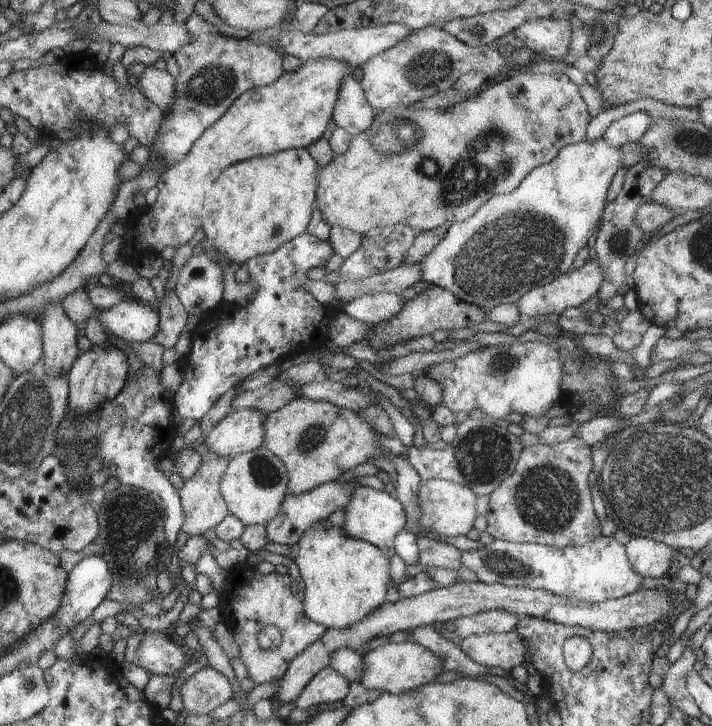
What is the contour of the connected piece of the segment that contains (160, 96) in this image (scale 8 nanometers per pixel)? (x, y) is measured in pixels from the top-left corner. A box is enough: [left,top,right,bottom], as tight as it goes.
[136,66,174,115]

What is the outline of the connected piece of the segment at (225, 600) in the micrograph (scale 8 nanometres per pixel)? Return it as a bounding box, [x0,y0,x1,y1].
[220,565,326,685]

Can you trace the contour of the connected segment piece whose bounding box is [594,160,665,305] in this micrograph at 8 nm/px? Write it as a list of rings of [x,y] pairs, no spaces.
[[[643,160],[632,164],[625,172],[621,190],[603,211],[602,223],[596,232],[594,243],[596,258],[604,272],[603,283],[596,292],[600,304],[605,305],[609,298],[616,295],[619,287],[624,284],[623,264],[627,262],[631,254],[634,252],[637,254],[639,248],[645,243],[647,235],[639,230],[639,227],[632,222],[632,218],[636,208],[650,202],[649,192],[657,186],[657,183],[664,177],[664,173],[660,168],[647,166]]]

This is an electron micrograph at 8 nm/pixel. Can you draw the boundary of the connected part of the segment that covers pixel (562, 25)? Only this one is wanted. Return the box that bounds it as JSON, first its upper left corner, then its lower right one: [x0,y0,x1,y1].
[513,19,573,60]

